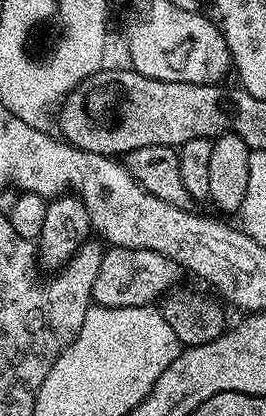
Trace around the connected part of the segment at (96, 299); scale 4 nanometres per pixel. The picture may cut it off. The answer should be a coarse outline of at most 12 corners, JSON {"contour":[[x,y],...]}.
{"contour":[[107,246],[97,306],[157,304],[184,272],[152,249]]}

